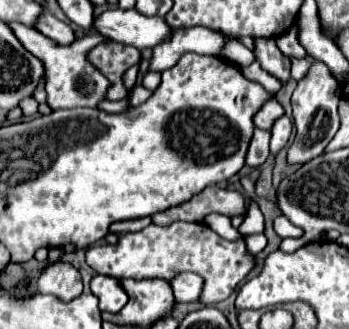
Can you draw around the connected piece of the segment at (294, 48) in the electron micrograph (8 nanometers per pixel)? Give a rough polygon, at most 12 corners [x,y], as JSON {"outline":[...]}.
{"outline":[[297,24],[277,36],[285,56],[307,56],[299,44]]}

